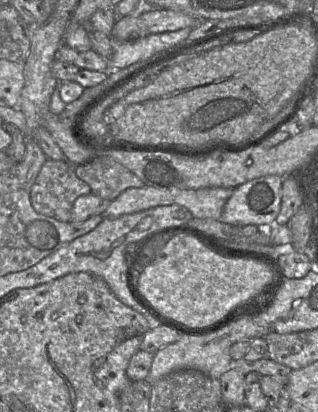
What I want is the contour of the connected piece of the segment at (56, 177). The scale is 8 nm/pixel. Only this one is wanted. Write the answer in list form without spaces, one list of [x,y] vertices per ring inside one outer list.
[[[47,159],[31,187],[30,200],[36,212],[61,222],[70,222],[75,200],[90,193],[90,186],[76,176],[75,169],[64,161]]]

